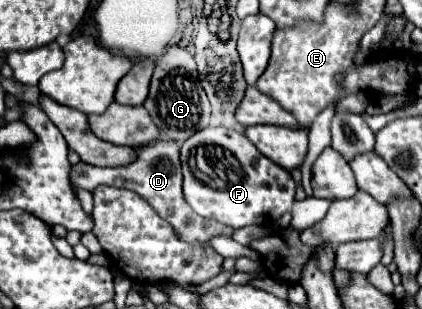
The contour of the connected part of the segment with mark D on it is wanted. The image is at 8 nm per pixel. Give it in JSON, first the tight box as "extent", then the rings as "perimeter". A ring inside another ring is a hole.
{"extent":[71,140,233,242],"perimeter":[[[157,140],[155,144],[149,144],[141,150],[137,150],[137,160],[123,168],[97,168],[85,162],[79,162],[71,168],[71,184],[77,188],[93,190],[99,184],[109,184],[117,188],[127,188],[137,192],[141,198],[145,198],[159,216],[163,216],[175,232],[189,242],[209,242],[215,236],[231,236],[233,228],[227,228],[225,224],[217,224],[217,220],[205,220],[193,212],[185,204],[185,196],[181,192],[181,162],[179,162],[179,146],[171,140]]]}

